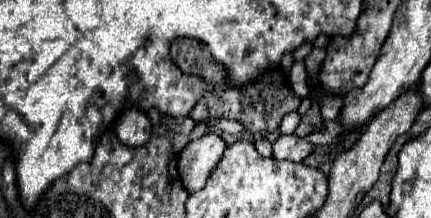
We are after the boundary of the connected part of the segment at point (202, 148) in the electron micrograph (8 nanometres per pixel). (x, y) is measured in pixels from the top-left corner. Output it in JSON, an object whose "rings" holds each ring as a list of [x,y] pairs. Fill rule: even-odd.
{"rings":[[[207,132],[205,136],[187,144],[179,154],[179,176],[189,194],[203,188],[211,170],[219,164],[225,152],[225,142],[215,134]]]}

